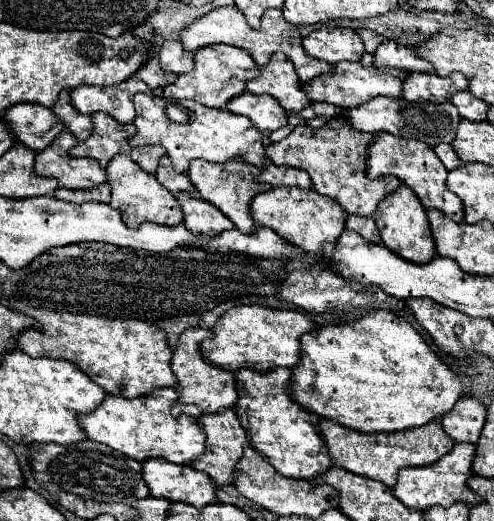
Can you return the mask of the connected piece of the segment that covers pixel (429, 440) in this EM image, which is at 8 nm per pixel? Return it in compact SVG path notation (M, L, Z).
M319 419L319 431L321 437L325 439L333 465L339 465L355 475L381 481L387 487L395 485L399 469L433 465L455 445L455 441L443 431L441 423L437 421L425 423L423 427L399 431L399 433L357 433L349 427L333 423L331 419Z

